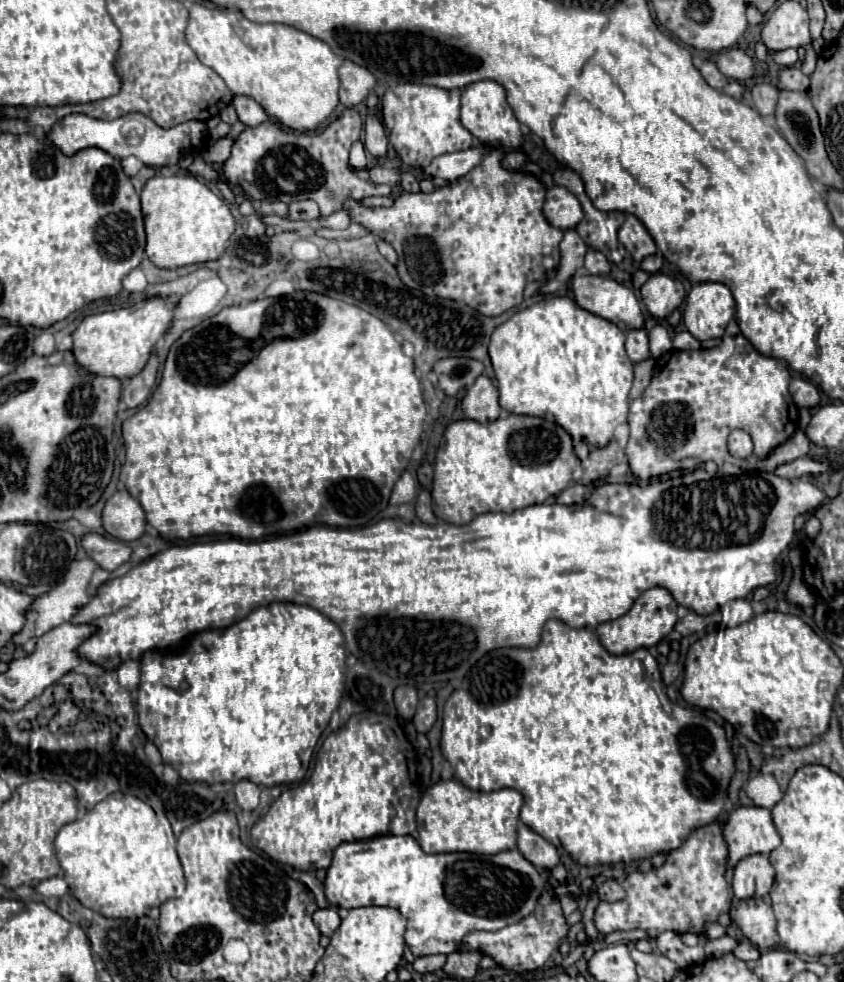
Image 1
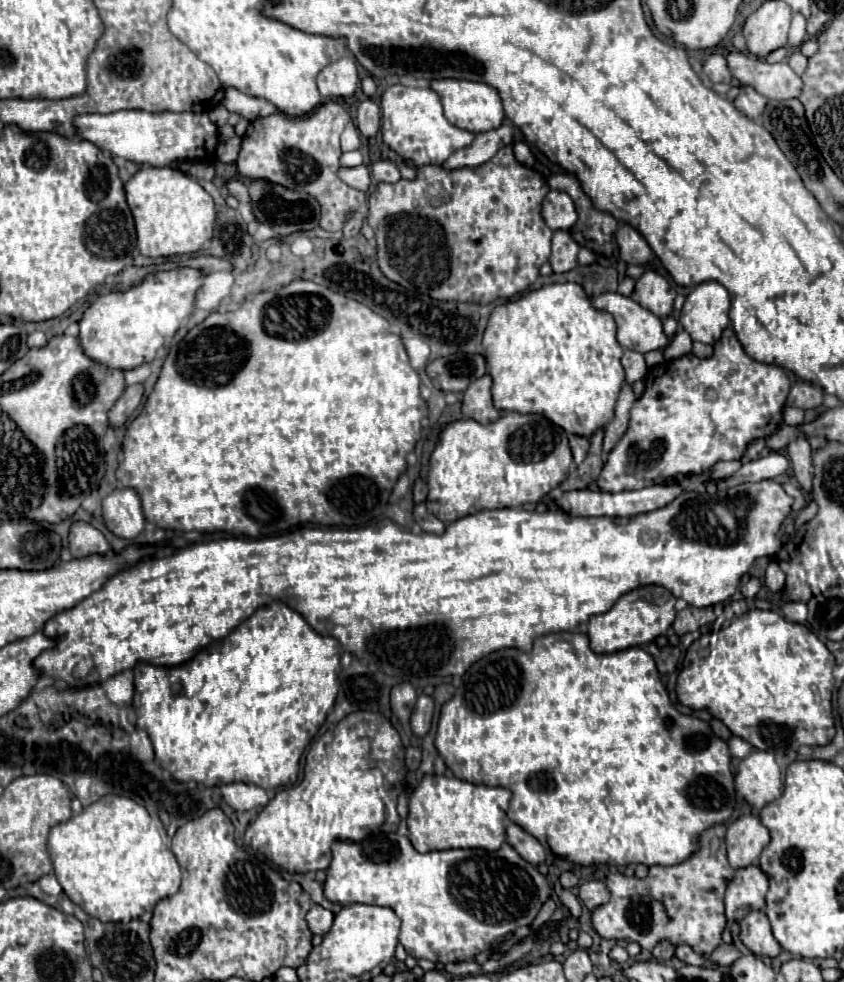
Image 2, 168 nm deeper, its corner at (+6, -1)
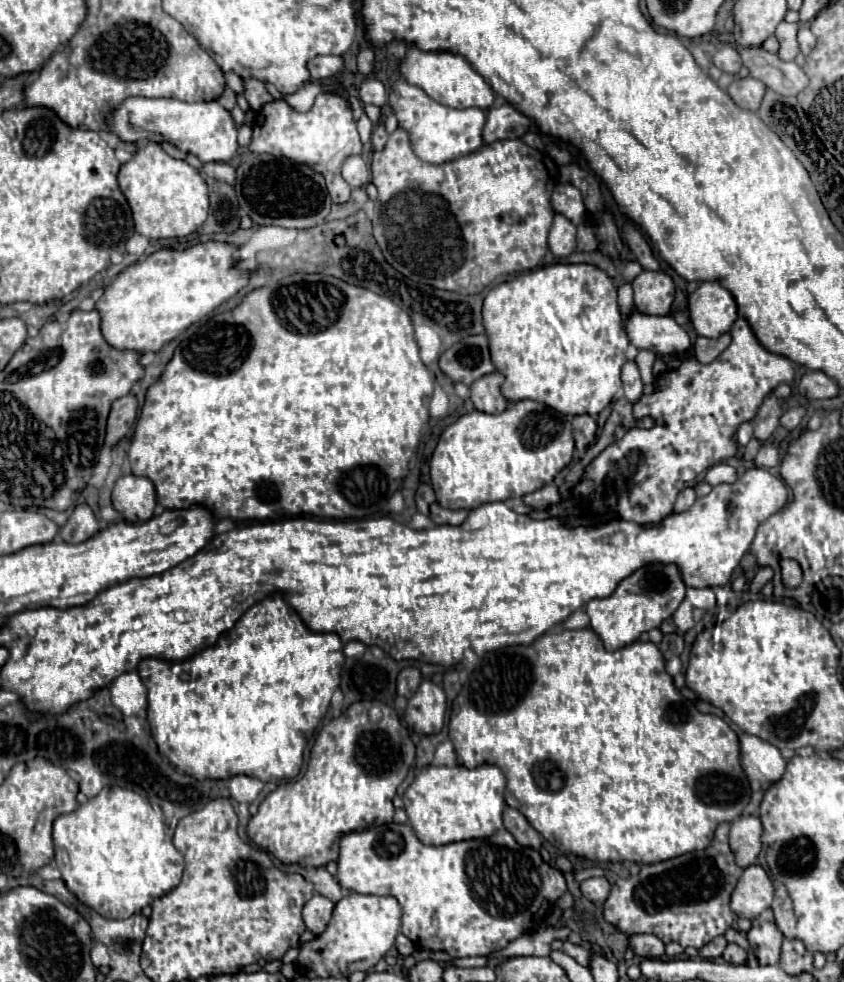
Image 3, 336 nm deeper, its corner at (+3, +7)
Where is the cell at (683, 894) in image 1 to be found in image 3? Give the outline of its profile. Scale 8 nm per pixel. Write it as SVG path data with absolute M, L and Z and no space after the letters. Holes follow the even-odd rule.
M723 822L715 830L711 846L689 852L659 864L643 864L639 876L619 878L603 906L603 918L623 934L653 934L663 944L679 942L683 948L701 948L731 928L735 914L729 908L731 892L743 872L727 844L731 824Z

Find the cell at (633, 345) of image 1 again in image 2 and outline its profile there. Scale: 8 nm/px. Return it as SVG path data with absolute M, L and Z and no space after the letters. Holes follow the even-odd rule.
M624 350L622 366L626 372L626 384L634 384L636 380L642 380L646 370L648 370L644 356L640 352L634 352L634 350Z

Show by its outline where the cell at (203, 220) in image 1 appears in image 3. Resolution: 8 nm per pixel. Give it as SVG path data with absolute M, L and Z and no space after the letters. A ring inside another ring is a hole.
M155 142L141 146L137 154L121 166L119 186L131 206L135 230L149 240L189 236L207 220L209 190L203 176L185 160L171 158Z

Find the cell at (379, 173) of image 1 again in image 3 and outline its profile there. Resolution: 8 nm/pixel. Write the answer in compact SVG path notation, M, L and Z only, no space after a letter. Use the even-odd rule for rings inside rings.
M349 156L343 164L343 178L353 186L361 188L369 184L369 166L363 156Z

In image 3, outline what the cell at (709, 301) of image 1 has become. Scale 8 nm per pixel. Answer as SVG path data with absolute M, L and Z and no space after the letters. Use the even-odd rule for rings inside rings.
M703 282L689 296L689 316L699 336L719 338L737 320L737 306L719 282Z

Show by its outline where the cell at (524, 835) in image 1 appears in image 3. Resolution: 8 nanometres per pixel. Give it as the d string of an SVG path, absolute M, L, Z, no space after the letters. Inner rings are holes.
M505 808L505 812L503 812L503 824L505 824L505 828L513 834L513 838L521 846L527 846L527 848L533 848L533 850L541 848L541 836L539 836L539 832L515 808Z

